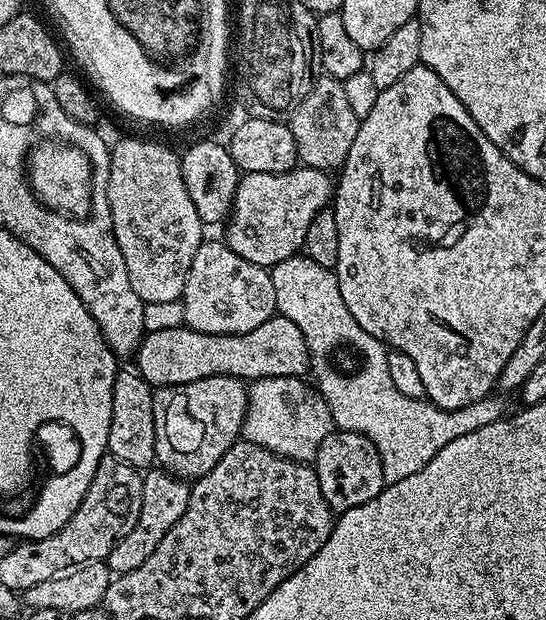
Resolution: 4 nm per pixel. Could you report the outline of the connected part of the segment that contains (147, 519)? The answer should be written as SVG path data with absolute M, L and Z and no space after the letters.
M163 469L145 470L142 478L144 480L142 509L138 513L138 521L134 521L134 529L130 529L130 533L126 533L126 537L122 537L122 541L118 541L118 545L114 545L114 549L110 549L106 560L108 569L113 576L125 575L130 573L130 569L138 569L138 565L142 565L146 561L146 557L150 557L150 553L154 553L154 549L158 549L162 537L166 537L166 533L170 533L170 529L174 529L174 521L178 521L178 517L182 517L182 513L186 513L190 487L185 480L180 479L177 475L171 475L169 471Z

